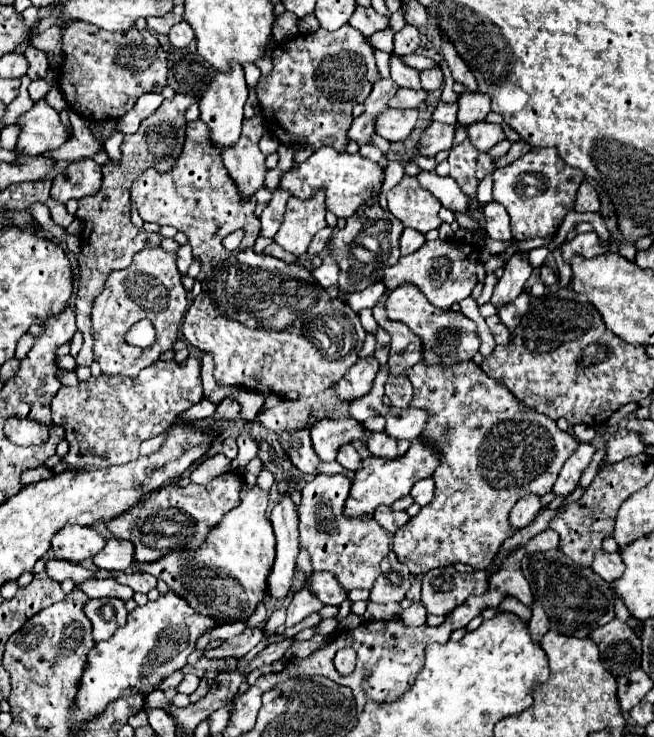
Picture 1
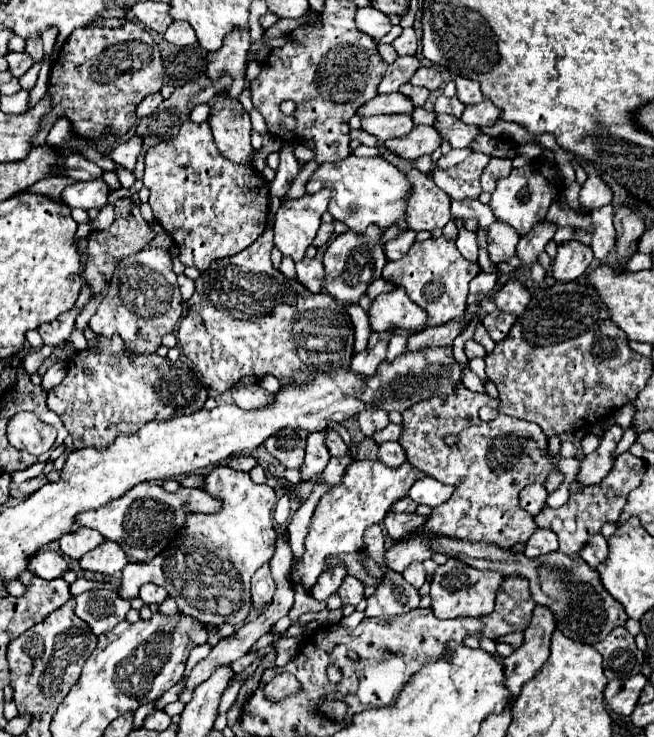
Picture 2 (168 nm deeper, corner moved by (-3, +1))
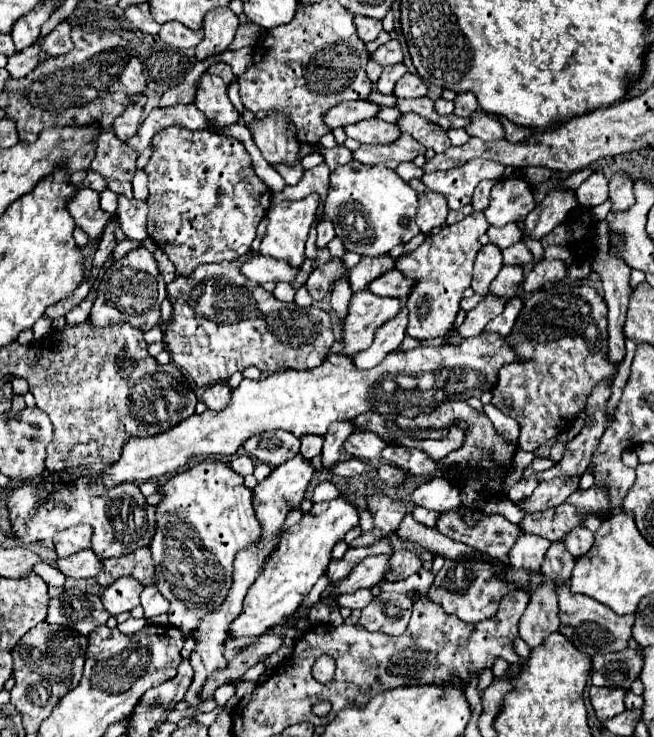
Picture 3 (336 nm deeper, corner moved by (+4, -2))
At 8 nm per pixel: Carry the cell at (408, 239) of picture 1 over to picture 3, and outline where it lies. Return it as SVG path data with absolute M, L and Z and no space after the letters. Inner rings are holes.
M385 253L383 257L363 257L359 261L359 265L355 265L349 271L349 285L353 289L353 293L367 289L367 283L371 283L375 277L391 271L395 267L395 261L391 259L389 253Z

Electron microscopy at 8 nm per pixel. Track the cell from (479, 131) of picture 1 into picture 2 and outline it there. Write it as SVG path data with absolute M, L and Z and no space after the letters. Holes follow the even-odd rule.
M436 114L436 122L432 124L432 128L436 128L442 140L448 142L452 148L466 148L472 138L480 134L476 126L468 126L460 118L452 118L448 114Z

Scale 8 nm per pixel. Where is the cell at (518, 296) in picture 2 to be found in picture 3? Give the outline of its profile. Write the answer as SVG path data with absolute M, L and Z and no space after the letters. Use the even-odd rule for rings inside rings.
M505 265L501 273L493 279L489 293L495 297L501 297L501 301L511 301L513 297L519 295L521 281L523 281L523 269Z

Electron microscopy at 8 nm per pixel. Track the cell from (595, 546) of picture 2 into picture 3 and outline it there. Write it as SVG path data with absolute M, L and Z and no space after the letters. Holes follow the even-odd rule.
M581 527L581 529L573 529L573 531L567 535L565 547L567 547L567 551L577 559L577 557L585 557L585 553L589 553L589 549L593 547L593 541L595 541L593 533L591 533L589 529Z

